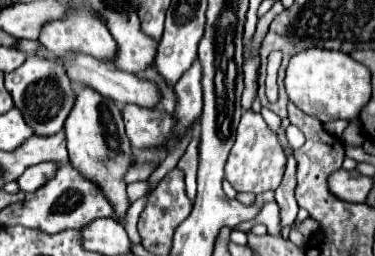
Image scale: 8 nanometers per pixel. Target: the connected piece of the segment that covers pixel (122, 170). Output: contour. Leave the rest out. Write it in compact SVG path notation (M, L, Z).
M83 87L77 91L75 107L65 121L65 133L67 133L67 149L69 149L71 165L85 179L95 183L101 189L101 193L105 193L107 201L113 205L115 219L123 225L127 209L131 205L127 199L127 193L125 193L123 177L133 163L133 159L131 159L133 149L125 135L123 117L121 117L119 107L111 99L97 93L95 89Z

